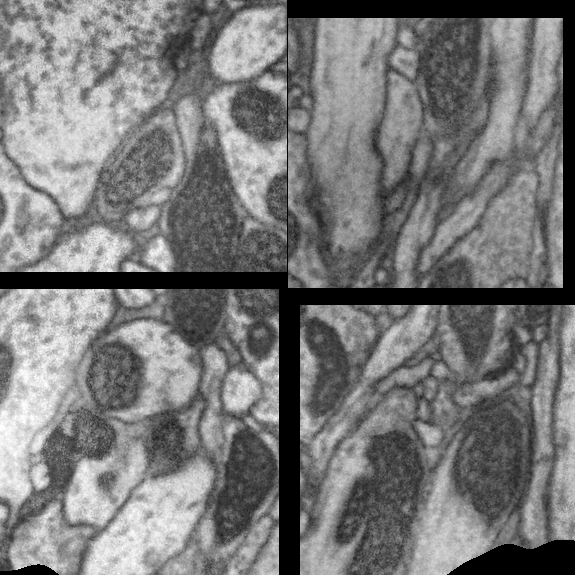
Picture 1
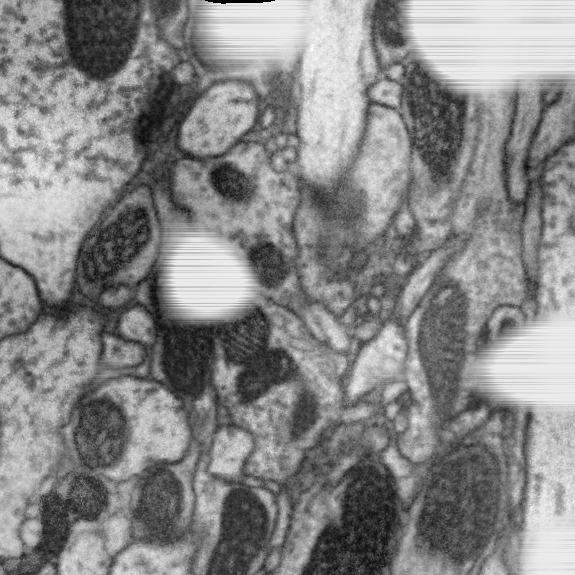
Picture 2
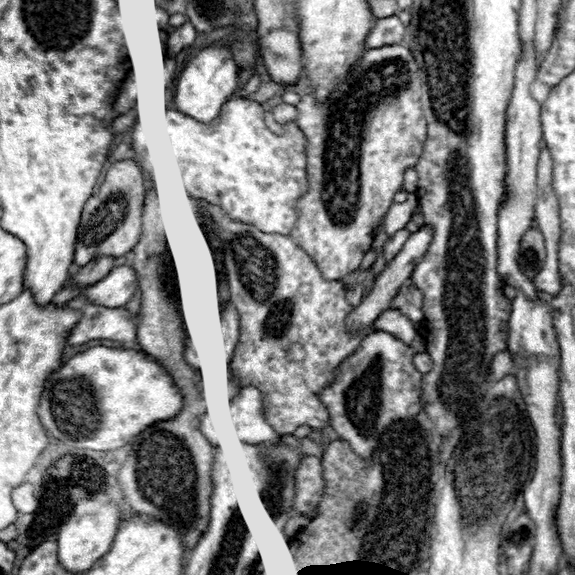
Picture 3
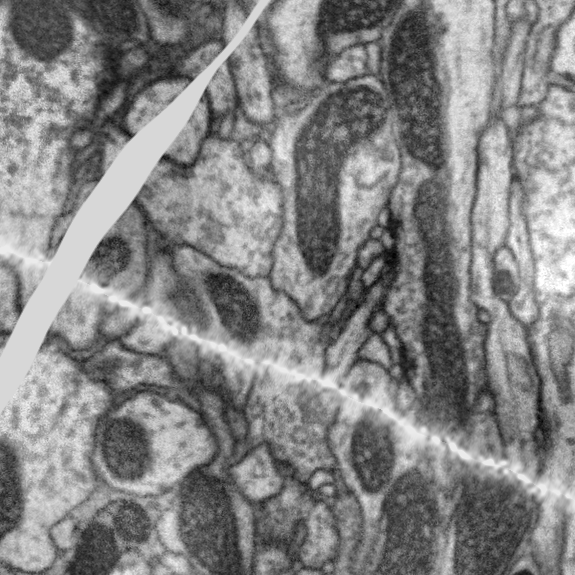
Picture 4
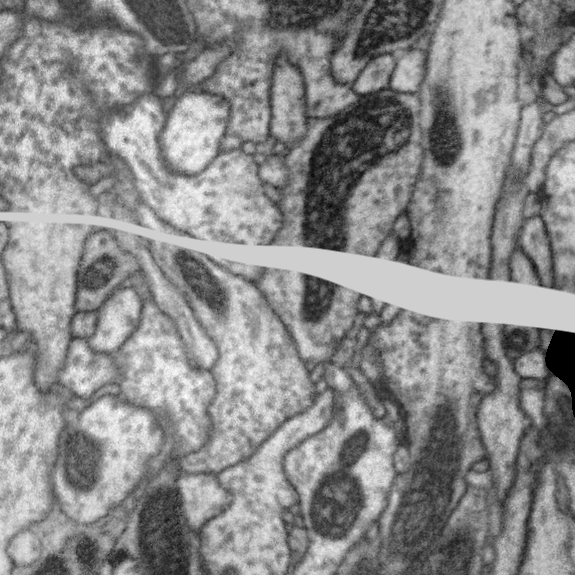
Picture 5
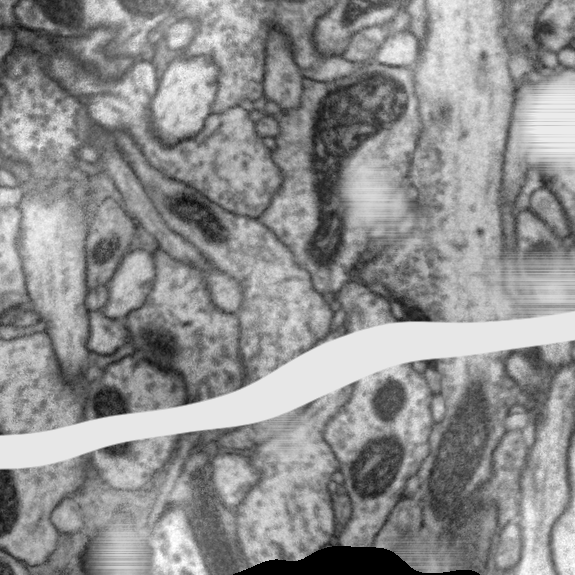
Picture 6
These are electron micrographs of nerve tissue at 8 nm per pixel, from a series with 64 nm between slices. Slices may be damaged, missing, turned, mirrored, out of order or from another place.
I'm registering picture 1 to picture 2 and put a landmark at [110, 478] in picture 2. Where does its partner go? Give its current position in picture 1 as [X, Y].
[118, 420]

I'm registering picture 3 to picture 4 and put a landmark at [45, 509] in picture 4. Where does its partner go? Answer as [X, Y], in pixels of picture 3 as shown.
[1, 467]

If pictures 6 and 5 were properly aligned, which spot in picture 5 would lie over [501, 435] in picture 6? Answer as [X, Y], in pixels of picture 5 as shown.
[465, 496]

